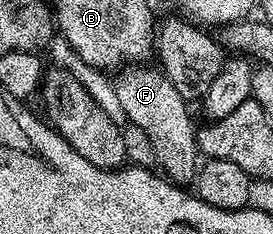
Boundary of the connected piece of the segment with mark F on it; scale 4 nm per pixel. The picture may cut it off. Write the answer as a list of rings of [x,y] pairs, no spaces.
[[[127,65],[113,79],[113,90],[121,105],[128,124],[145,129],[153,149],[158,166],[166,178],[176,185],[187,185],[197,175],[201,163],[201,154],[196,139],[197,123],[191,120],[187,112],[188,100],[173,89],[173,85],[163,75],[162,70],[145,68],[145,65]]]

